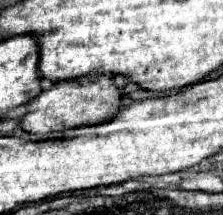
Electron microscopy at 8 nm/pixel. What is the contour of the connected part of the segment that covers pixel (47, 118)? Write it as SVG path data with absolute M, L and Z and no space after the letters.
M87 75L67 81L57 81L51 89L41 91L27 103L27 113L21 117L21 127L27 133L63 133L67 129L97 125L109 121L121 109L123 95L115 87L115 81L107 75Z

